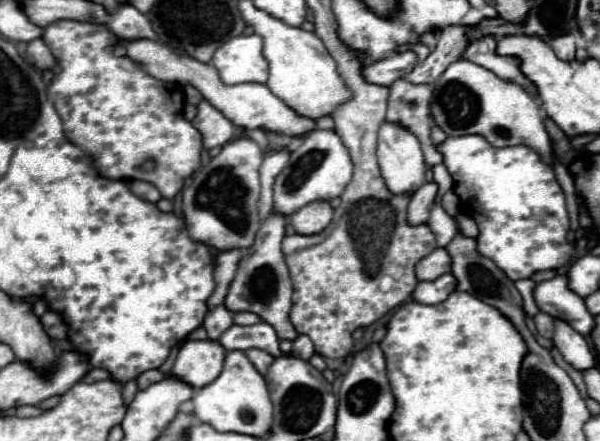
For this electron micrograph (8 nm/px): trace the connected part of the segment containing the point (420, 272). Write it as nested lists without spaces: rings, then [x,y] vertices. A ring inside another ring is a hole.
[[[434,249],[430,255],[416,263],[418,281],[432,281],[444,273],[450,273],[450,255],[444,249]]]

